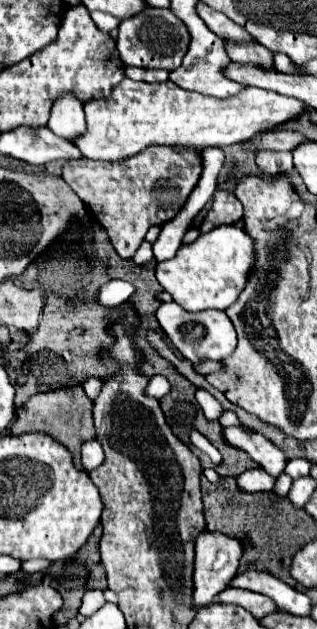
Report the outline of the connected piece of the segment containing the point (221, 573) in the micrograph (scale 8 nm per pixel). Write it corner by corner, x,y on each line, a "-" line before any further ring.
203,530
197,536
197,542
195,542
195,576
193,576
193,582
195,582
193,598
195,598
197,608
211,604
213,598
221,590
225,590
227,582
237,574
241,554
243,554
243,542
233,538
233,536
227,536
221,532
209,532
209,530

